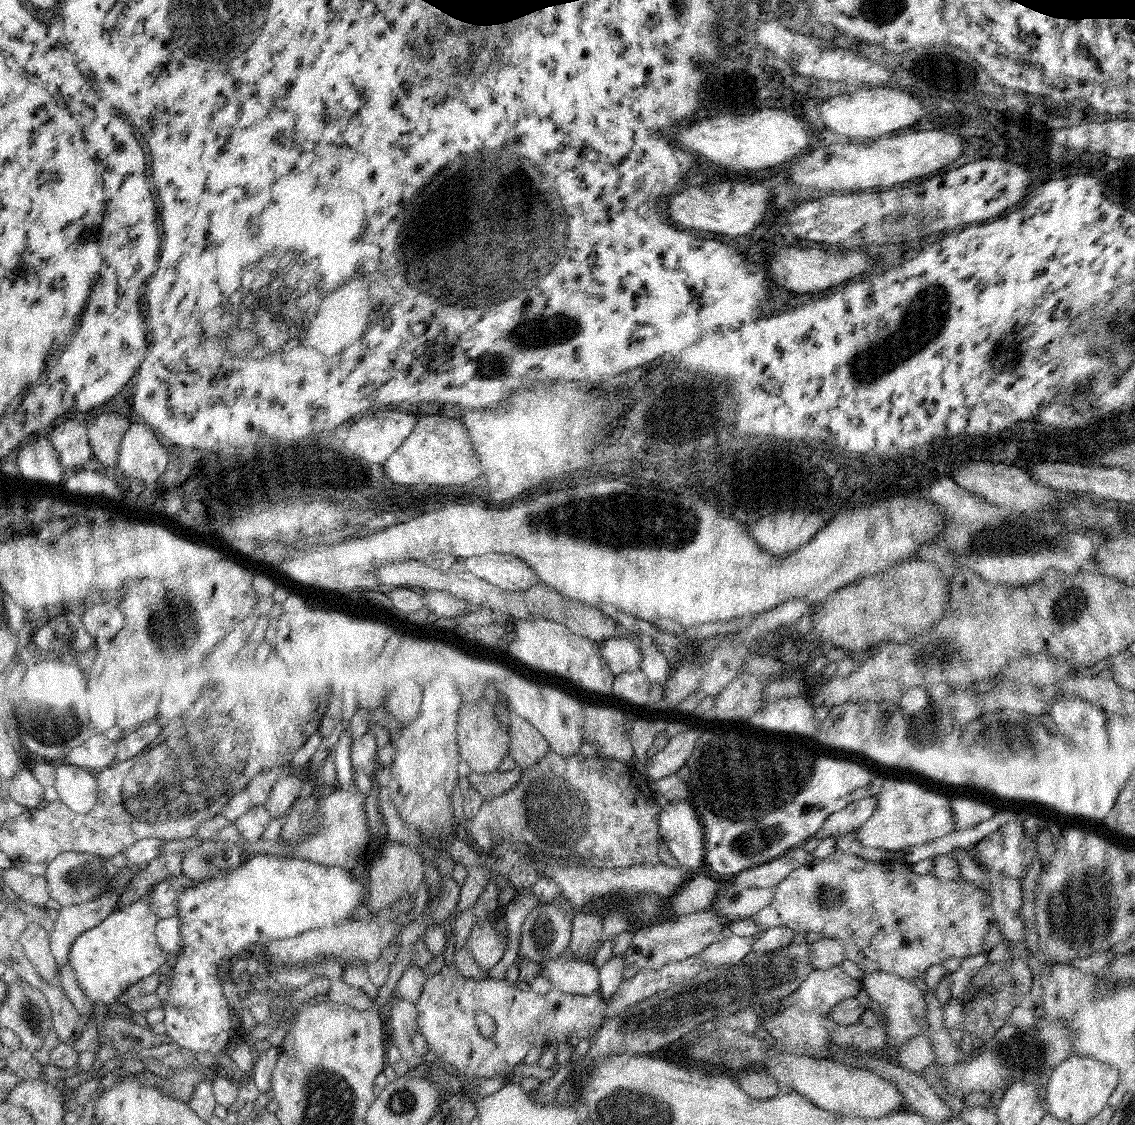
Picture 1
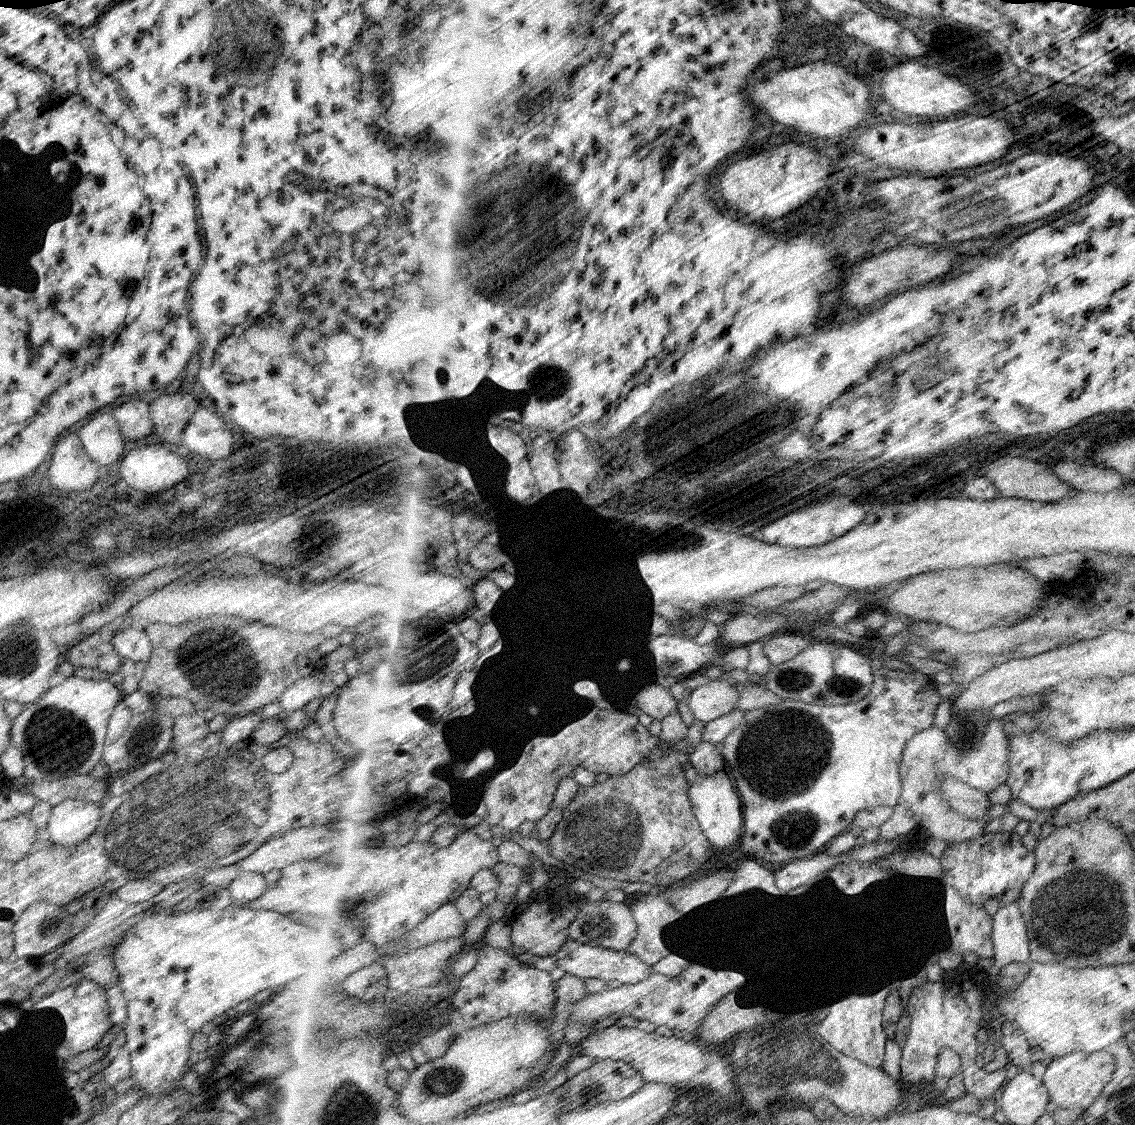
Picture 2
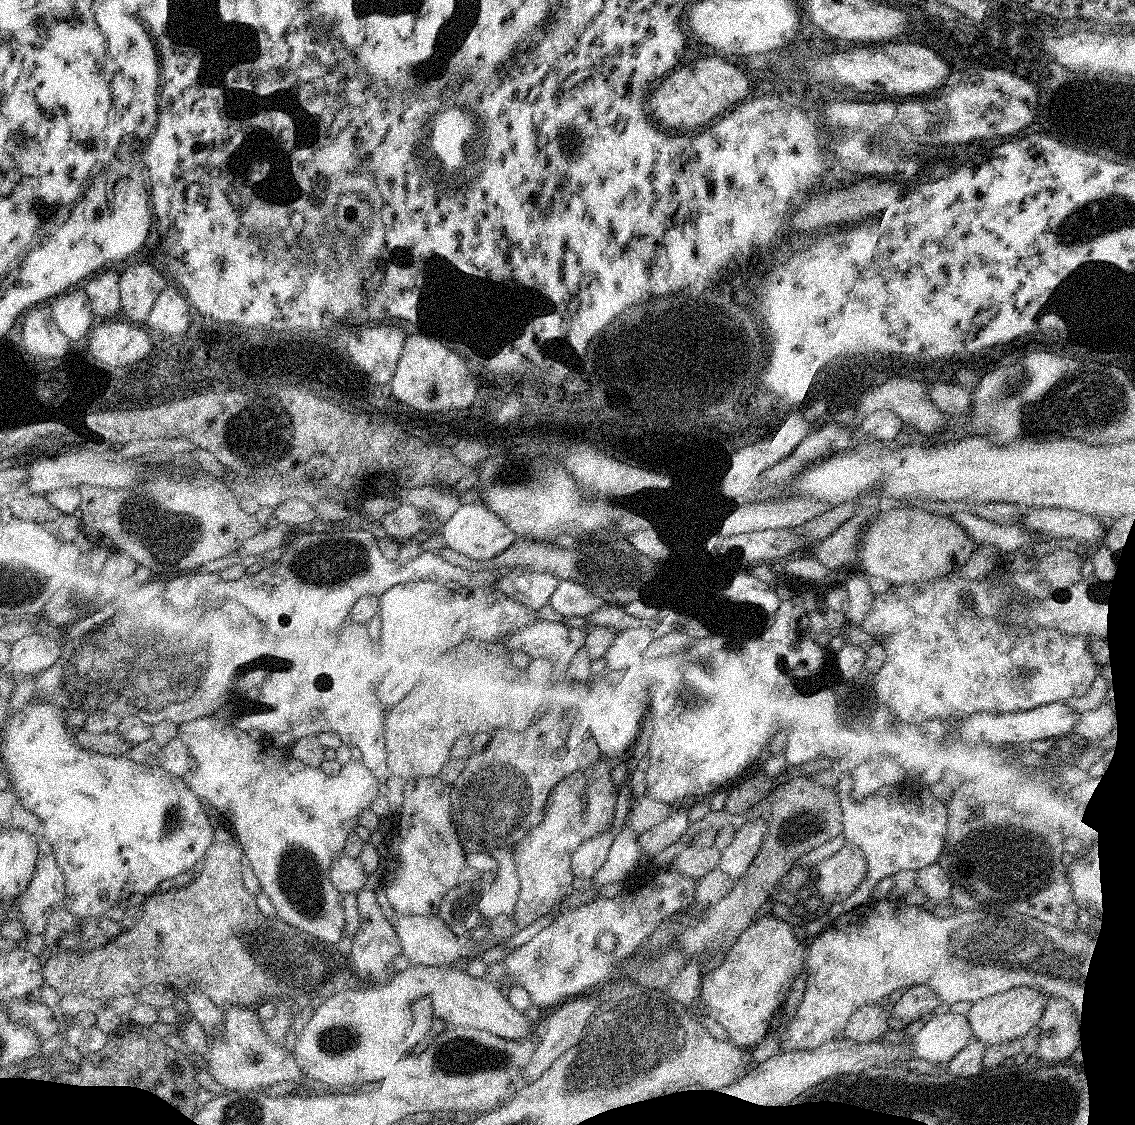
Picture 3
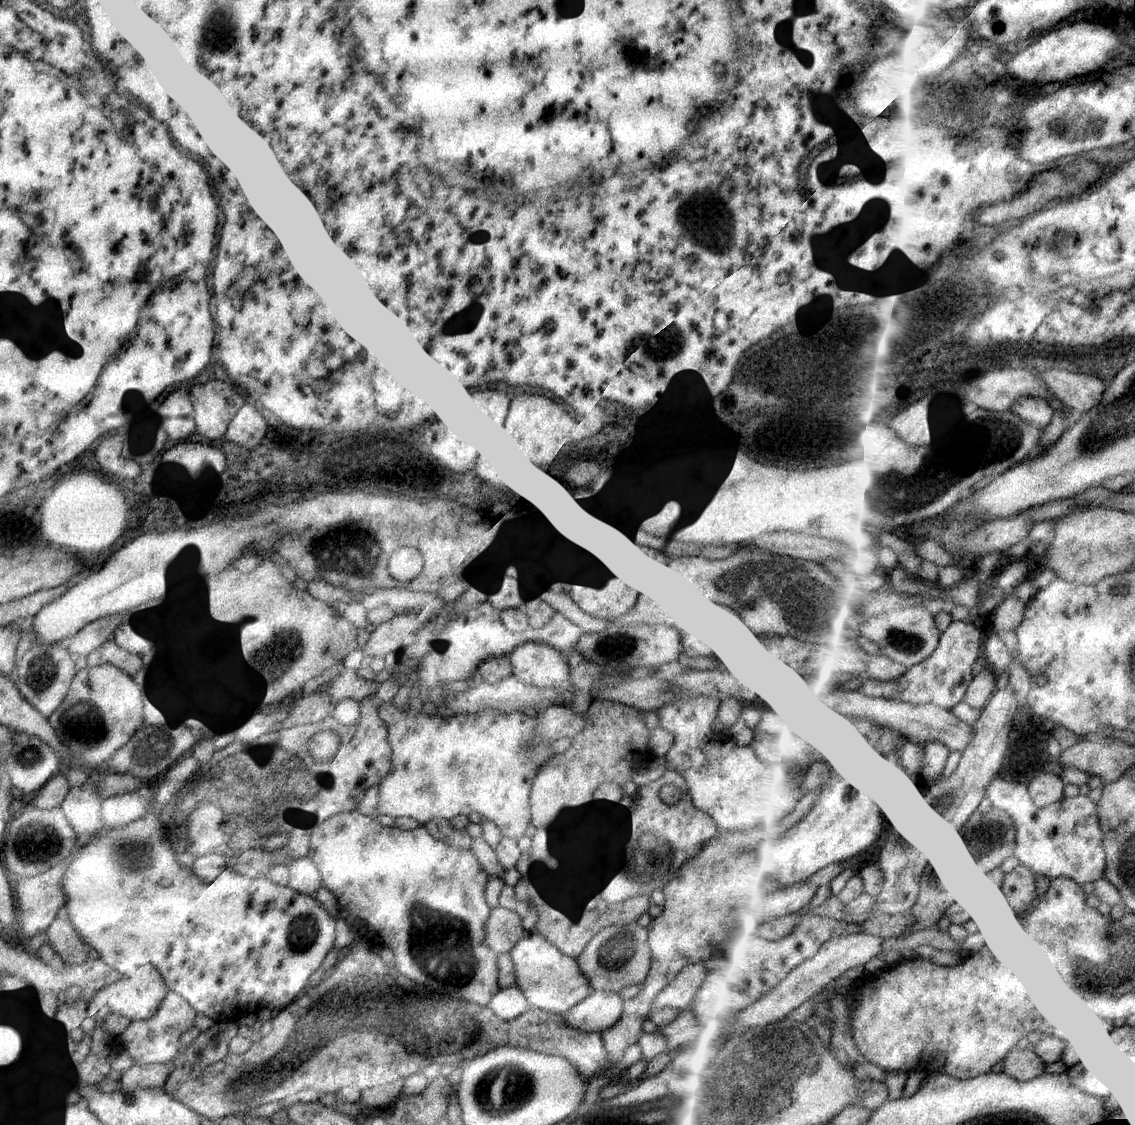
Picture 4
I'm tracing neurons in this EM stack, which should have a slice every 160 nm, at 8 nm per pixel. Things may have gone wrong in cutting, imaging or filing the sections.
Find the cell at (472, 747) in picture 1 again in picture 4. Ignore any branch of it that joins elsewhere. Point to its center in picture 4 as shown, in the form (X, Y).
(614, 748)

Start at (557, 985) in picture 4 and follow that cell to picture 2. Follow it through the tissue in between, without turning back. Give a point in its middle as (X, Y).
(578, 960)

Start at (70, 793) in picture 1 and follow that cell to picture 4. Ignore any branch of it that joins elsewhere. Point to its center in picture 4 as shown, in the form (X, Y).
(117, 811)

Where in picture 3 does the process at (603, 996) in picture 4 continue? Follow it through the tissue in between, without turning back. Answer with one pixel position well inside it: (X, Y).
(370, 1036)

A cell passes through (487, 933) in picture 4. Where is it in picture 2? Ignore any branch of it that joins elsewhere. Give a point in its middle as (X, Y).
(444, 925)

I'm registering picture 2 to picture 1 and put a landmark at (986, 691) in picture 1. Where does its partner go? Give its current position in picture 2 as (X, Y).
(1027, 676)

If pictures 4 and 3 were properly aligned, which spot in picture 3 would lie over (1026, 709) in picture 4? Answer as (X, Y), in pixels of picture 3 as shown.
(852, 689)

